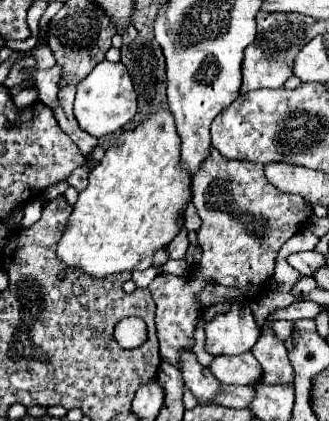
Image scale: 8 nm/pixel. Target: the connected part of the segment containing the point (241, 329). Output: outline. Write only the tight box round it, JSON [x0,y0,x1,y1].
[205,302,259,356]

